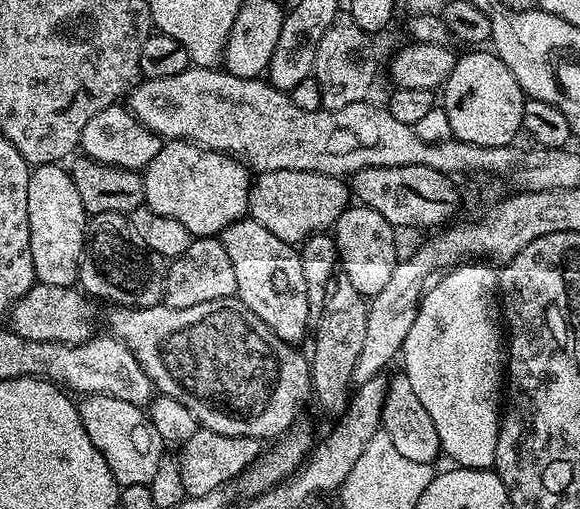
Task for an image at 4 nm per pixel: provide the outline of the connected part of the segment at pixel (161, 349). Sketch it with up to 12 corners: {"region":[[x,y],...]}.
{"region":[[235,296],[111,306],[110,335],[217,434],[278,438],[311,365]]}

